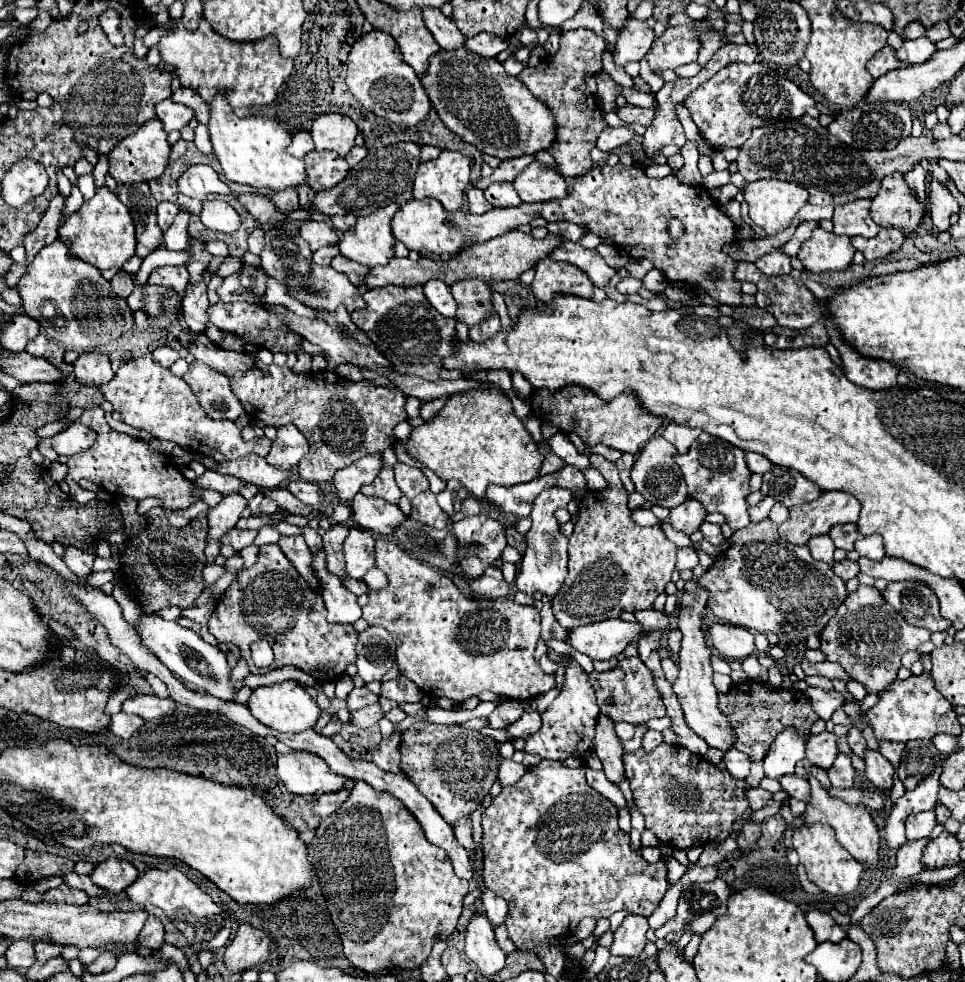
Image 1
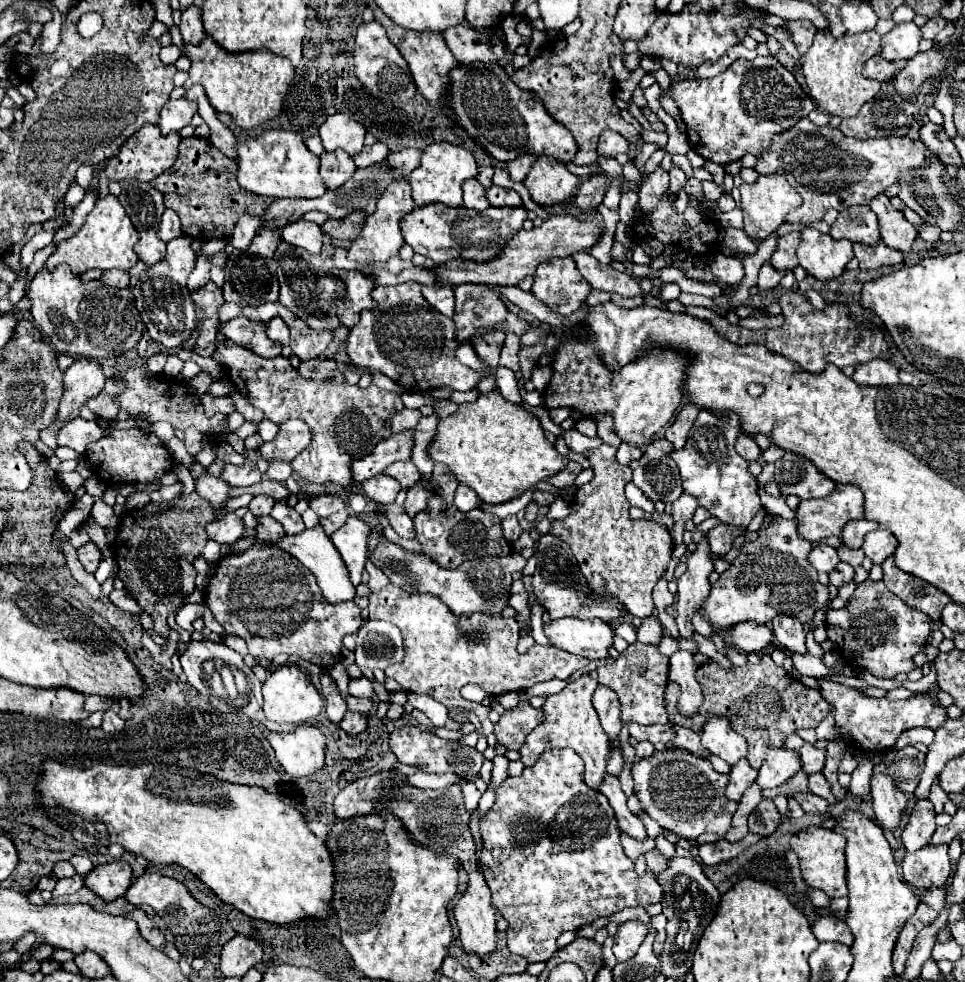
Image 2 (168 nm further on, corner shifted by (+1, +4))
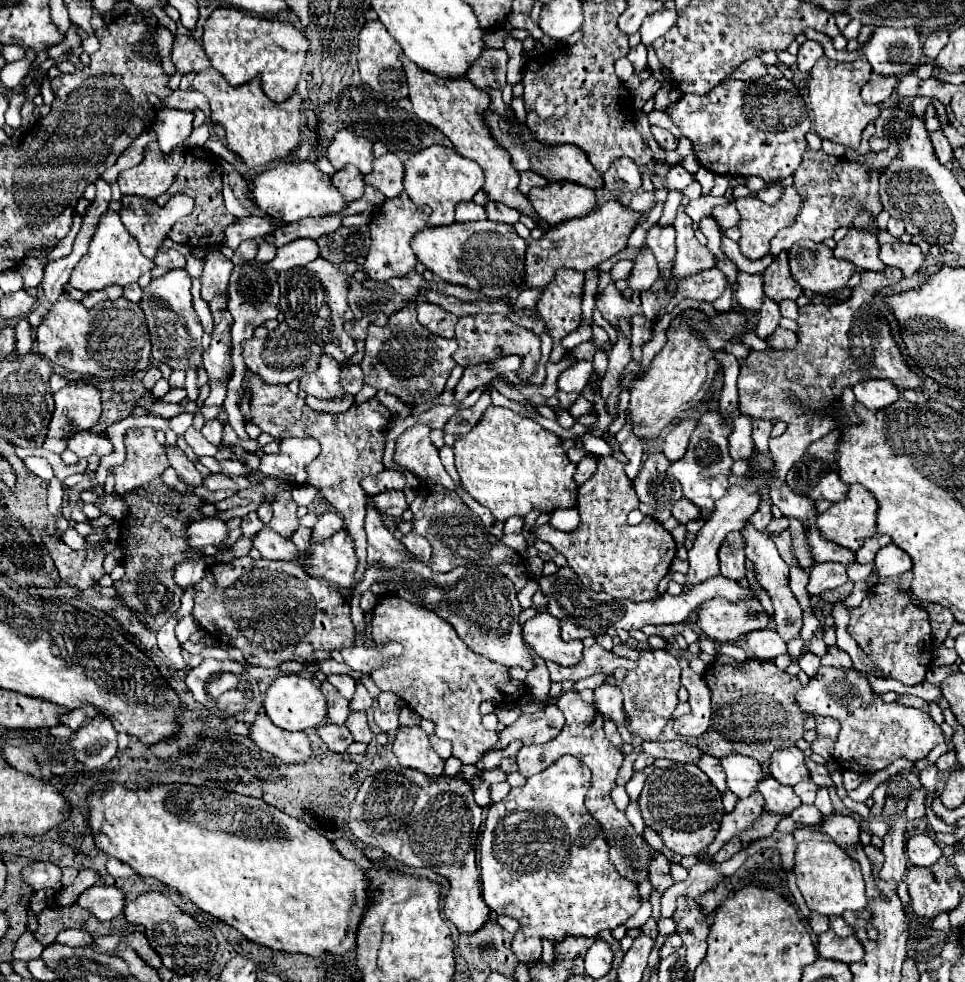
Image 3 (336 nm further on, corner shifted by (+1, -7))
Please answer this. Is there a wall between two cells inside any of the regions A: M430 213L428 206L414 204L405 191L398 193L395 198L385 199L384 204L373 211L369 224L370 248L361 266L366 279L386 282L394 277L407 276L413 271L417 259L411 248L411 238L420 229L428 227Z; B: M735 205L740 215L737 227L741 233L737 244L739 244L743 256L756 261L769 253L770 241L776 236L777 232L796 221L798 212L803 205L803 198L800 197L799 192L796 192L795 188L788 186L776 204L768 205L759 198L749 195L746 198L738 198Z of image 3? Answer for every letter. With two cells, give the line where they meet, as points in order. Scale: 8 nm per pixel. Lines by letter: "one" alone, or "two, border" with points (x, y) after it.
A: one
B: one

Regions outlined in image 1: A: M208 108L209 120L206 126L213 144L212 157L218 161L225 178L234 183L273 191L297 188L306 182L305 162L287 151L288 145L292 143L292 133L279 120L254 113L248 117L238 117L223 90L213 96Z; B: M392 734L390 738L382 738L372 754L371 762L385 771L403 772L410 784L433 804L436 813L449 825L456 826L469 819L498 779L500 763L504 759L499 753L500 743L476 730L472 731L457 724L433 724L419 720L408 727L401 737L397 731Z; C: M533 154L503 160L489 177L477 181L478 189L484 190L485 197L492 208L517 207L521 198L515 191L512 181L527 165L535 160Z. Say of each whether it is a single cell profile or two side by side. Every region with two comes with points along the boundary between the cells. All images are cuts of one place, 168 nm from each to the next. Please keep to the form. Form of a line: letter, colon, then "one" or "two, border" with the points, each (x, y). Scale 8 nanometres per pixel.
A: one
B: two, border (400, 737), (398, 742), (400, 771)
C: two, border (511, 182), (495, 181), (484, 190)

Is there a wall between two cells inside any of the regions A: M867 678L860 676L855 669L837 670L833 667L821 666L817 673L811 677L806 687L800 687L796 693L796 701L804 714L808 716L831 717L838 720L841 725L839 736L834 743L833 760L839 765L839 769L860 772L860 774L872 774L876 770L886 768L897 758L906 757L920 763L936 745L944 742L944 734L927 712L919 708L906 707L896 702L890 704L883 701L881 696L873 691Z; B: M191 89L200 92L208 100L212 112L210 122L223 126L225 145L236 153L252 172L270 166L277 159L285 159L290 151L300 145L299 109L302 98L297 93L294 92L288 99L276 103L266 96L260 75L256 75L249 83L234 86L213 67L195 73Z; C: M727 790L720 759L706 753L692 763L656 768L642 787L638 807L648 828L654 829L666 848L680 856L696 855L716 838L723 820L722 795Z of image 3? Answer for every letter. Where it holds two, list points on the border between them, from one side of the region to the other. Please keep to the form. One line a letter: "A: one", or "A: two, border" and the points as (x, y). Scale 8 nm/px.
A: one
B: one
C: two, border (694, 765), (709, 779), (722, 793)

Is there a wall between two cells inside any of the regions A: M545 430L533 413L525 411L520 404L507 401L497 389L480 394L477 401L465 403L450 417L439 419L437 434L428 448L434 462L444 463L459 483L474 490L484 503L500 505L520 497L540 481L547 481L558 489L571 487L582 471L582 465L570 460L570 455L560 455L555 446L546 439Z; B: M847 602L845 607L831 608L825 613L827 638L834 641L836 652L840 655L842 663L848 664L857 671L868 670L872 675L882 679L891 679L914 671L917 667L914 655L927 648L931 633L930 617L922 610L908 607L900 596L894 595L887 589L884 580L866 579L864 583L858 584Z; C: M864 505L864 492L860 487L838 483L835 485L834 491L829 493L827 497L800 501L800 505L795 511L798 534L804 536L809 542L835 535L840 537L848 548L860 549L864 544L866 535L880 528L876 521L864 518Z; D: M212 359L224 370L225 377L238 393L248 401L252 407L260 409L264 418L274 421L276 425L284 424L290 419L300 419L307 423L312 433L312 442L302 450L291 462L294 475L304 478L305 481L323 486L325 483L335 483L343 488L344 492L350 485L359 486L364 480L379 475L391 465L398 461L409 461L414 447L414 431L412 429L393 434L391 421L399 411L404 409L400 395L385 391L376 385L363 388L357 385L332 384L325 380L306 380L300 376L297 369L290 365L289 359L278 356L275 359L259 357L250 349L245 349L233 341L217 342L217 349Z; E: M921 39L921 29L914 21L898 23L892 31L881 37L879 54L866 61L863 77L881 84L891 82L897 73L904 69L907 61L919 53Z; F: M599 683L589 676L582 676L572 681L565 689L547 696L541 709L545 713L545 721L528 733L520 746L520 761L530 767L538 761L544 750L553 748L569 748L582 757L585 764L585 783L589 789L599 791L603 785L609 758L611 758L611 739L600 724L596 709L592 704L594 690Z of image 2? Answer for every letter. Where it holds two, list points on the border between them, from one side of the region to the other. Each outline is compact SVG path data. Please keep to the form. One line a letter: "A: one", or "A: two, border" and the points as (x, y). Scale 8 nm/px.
A: two, border (570, 460), (560, 470), (549, 481)
B: one
C: two, border (863, 518), (850, 520), (841, 530), (841, 537)
D: two, border (392, 433), (384, 438), (368, 454), (356, 458), (351, 463), (350, 469), (355, 484)
E: two, border (878, 54), (886, 60), (904, 59), (906, 61)
F: one

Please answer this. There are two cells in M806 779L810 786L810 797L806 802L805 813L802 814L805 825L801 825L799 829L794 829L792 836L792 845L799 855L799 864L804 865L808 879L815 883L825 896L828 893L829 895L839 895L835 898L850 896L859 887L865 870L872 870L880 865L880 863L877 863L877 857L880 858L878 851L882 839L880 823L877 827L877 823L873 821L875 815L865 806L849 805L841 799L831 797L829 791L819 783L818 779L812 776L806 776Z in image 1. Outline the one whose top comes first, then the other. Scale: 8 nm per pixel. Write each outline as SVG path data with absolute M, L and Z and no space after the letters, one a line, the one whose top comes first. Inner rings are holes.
M806 776L807 782L810 786L810 797L806 802L807 808L802 814L802 820L805 824L822 823L831 825L835 829L837 841L846 849L857 861L861 861L866 865L866 870L872 870L879 867L877 857L879 855L879 844L882 839L880 833L880 823L873 821L875 815L866 809L863 805L849 805L845 801L831 797L831 794L825 789L818 779L812 776Z
M822 823L801 825L799 829L794 829L792 837L792 845L799 855L799 864L804 865L805 870L807 870L808 879L812 883L815 883L825 896L827 896L828 893L829 895L839 895L839 897L835 898L850 896L850 894L853 894L855 889L859 887L863 873L865 873L866 870L866 865L861 863L861 861L857 861L855 857L849 854L849 852L840 845L839 841L837 841L835 829L833 829L831 825Z

